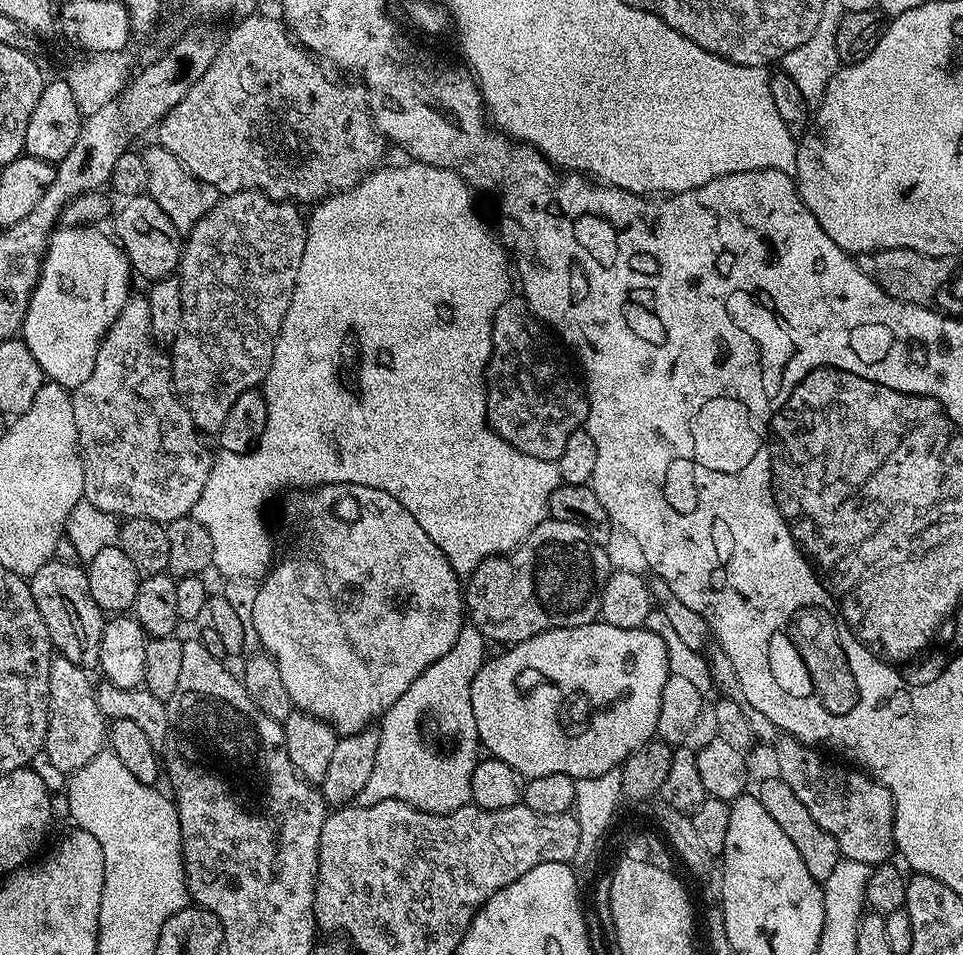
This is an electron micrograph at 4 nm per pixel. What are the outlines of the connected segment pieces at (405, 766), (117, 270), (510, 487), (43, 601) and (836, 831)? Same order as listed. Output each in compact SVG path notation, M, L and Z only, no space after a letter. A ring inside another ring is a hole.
M465 626L454 646L438 658L402 693L398 702L390 706L378 721L380 737L378 754L374 758L374 770L362 794L355 803L370 806L383 800L405 800L423 812L430 814L450 814L459 808L467 808L473 803L471 778L474 776L478 761L478 741L480 735L474 722L474 706L470 702L470 690L478 670L489 655L489 641L476 628ZM432 715L440 732L452 736L445 752L439 752L434 745L428 744L424 737L424 719Z
M96 226L57 227L44 253L40 280L24 315L22 339L43 375L53 384L74 390L90 378L94 358L114 318L126 306L134 271L123 248Z
M408 162L408 165L400 164L397 168L381 166L359 180L353 188L336 192L311 209L312 216L310 212L306 220L306 250L302 250L294 298L290 302L290 310L286 310L286 318L274 346L274 358L262 385L266 398L266 430L262 430L260 440L251 452L221 451L213 459L210 478L206 478L206 486L191 511L191 515L202 522L206 530L210 530L214 541L212 568L215 571L232 580L259 582L267 576L274 563L274 555L263 508L283 488L315 490L326 484L357 484L374 486L374 490L386 490L386 494L398 498L398 502L402 502L410 514L418 518L418 526L430 534L430 542L446 554L450 566L454 566L457 576L461 578L471 576L480 563L492 556L515 552L543 520L549 519L550 494L554 494L562 482L558 466L553 461L534 458L530 454L524 454L524 460L516 460L520 451L510 446L510 442L503 440L488 424L488 389L484 387L484 372L492 353L494 314L513 291L514 276L510 271L509 253L499 235L493 229L491 232L487 222L476 213L472 196L473 189L451 168Z
M53 558L46 566L42 566L42 570L38 570L30 577L30 583L34 602L38 606L38 614L42 614L42 622L46 622L46 630L52 639L53 649L85 670L91 669L91 664L92 667L99 665L100 643L102 642L102 630L106 623L106 613L98 606L98 602L94 602L94 594L90 594L87 571L79 563L68 563Z
M787 734L779 737L774 747L778 754L780 779L798 794L802 806L810 810L814 822L826 830L838 842L841 857L862 862L869 866L887 864L893 859L892 823L894 802L890 790L872 779L867 772L855 767L843 768L824 756L819 756L815 747L803 744Z

